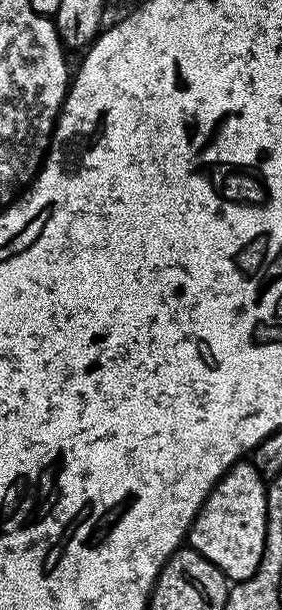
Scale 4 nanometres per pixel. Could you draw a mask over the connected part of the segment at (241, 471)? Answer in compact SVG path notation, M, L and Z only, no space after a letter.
M243 460L230 467L228 473L212 488L212 492L204 500L196 520L190 526L189 545L200 552L220 572L226 574L231 583L243 582L260 564L260 556L264 552L264 532L266 531L266 482L256 472L253 461Z

